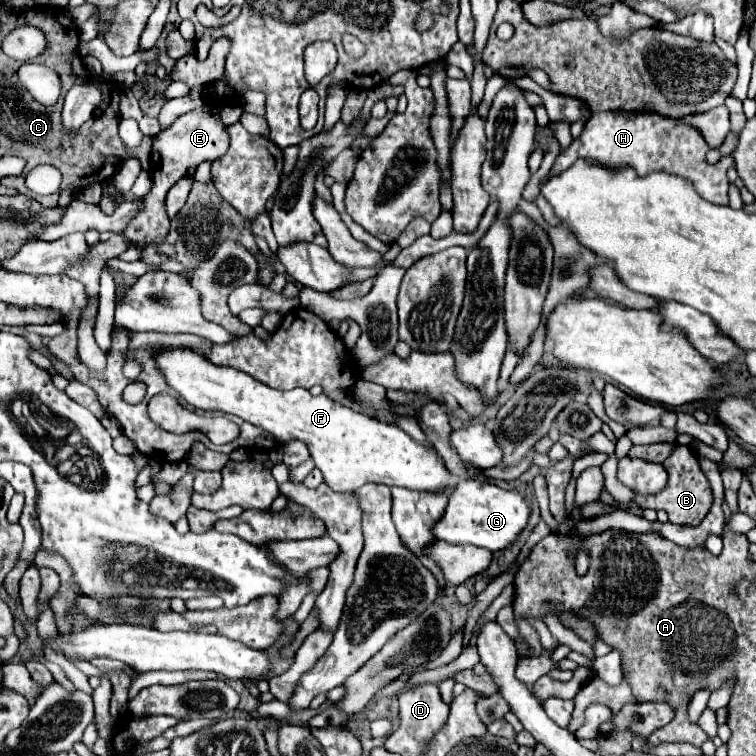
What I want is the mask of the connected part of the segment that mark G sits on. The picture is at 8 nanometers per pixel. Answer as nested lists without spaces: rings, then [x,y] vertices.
[[[466,478],[460,480],[450,492],[446,512],[438,522],[432,524],[432,534],[448,544],[472,544],[496,552],[514,542],[514,538],[526,526],[528,514],[530,508],[516,490],[504,490],[492,482]]]

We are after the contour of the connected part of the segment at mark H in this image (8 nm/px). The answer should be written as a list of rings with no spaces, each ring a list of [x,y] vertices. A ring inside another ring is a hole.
[[[642,108],[634,112],[608,110],[608,112],[592,114],[588,118],[582,134],[576,140],[572,140],[572,144],[566,150],[560,152],[550,174],[562,172],[564,168],[572,166],[576,158],[586,158],[586,160],[592,160],[610,168],[620,168],[628,164],[638,172],[638,176],[664,170],[664,172],[672,172],[672,174],[692,180],[692,184],[696,186],[696,192],[708,202],[728,204],[726,170],[734,164],[734,160],[732,156],[726,156],[718,160],[716,164],[710,164],[706,160],[708,150],[710,150],[710,144],[704,140],[700,130],[692,128],[680,118],[662,116],[654,112],[652,108]]]

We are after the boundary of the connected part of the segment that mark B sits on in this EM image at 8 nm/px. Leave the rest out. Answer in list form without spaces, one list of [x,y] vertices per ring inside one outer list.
[[[678,446],[666,460],[664,460],[664,468],[668,470],[668,486],[658,492],[658,494],[652,494],[652,496],[640,496],[640,494],[634,494],[634,500],[632,500],[632,506],[622,506],[618,502],[612,500],[612,496],[604,490],[600,500],[602,502],[608,502],[608,504],[614,504],[622,510],[628,510],[632,514],[638,514],[640,516],[640,510],[642,508],[652,508],[652,510],[666,510],[668,516],[670,516],[670,522],[672,524],[688,524],[688,526],[698,526],[704,516],[708,514],[708,508],[712,506],[712,490],[710,490],[710,484],[708,480],[704,480],[704,474],[700,470],[700,464],[698,464],[698,458],[696,454],[690,450],[690,446]]]

